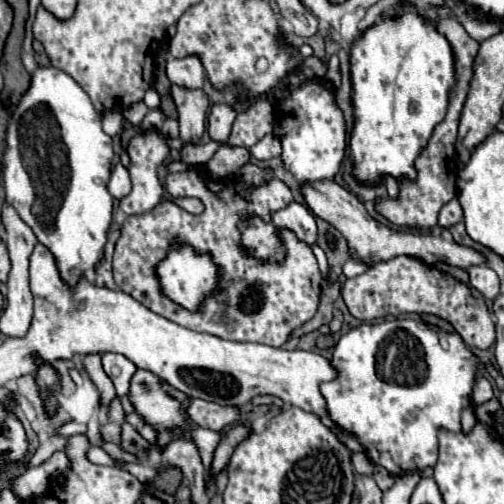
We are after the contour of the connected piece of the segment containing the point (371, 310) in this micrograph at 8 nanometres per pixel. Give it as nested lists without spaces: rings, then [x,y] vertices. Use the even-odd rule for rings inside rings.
[[[414,257],[390,259],[386,263],[378,263],[370,267],[366,273],[358,277],[346,279],[342,287],[342,297],[346,301],[348,311],[360,321],[372,321],[402,313],[432,313],[432,315],[438,313],[438,317],[446,319],[458,331],[458,335],[464,339],[468,347],[488,349],[494,345],[496,339],[494,321],[490,317],[484,299],[476,295],[476,291],[472,291],[466,283]]]

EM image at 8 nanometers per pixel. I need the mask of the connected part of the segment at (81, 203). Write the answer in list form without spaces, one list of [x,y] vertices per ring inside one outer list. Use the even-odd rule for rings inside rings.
[[[38,67],[22,99],[8,123],[4,151],[6,203],[30,225],[38,241],[54,253],[62,279],[76,285],[80,275],[90,273],[102,259],[106,245],[112,219],[112,195],[108,191],[114,157],[112,139],[102,131],[102,119],[86,91],[62,69]],[[22,99],[44,99],[46,103],[40,105],[42,111],[26,119]],[[58,129],[66,149],[58,149]]]

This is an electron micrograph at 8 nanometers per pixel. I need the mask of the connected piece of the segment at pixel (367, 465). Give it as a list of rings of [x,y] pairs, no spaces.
[[[352,453],[352,467],[360,475],[372,475],[372,469],[374,469],[372,461],[364,453]]]

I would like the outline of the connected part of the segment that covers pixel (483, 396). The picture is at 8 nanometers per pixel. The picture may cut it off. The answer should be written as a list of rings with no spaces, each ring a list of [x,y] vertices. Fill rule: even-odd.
[[[476,375],[476,385],[474,385],[474,391],[472,391],[472,403],[474,403],[474,407],[480,407],[480,405],[484,405],[486,401],[490,401],[494,397],[494,393],[492,393],[492,385],[490,385],[490,381],[484,377],[484,375]]]

